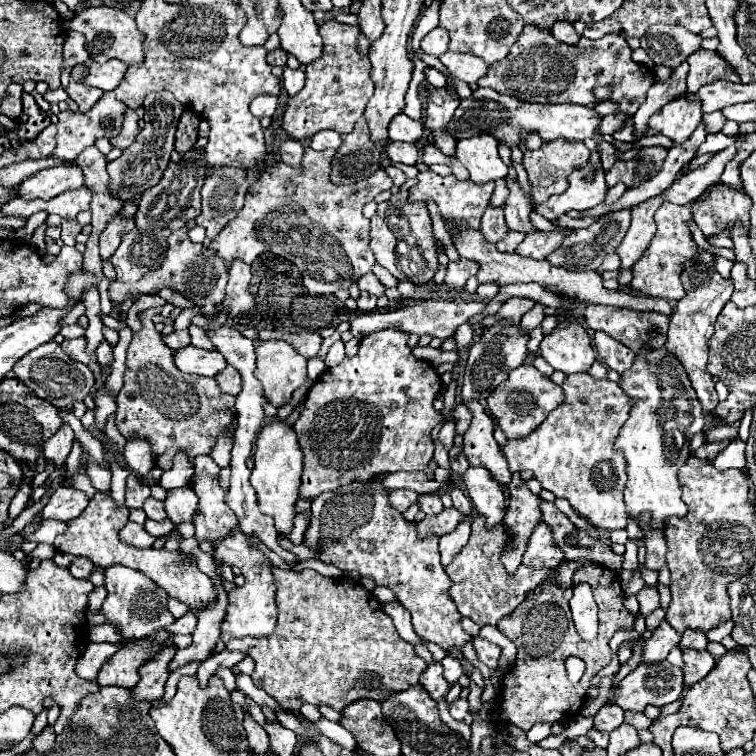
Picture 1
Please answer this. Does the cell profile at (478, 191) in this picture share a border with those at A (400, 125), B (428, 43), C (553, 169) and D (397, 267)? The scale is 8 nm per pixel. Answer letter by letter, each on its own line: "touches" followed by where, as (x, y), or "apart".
A: apart
B: apart
C: apart
D: touches (415, 200)

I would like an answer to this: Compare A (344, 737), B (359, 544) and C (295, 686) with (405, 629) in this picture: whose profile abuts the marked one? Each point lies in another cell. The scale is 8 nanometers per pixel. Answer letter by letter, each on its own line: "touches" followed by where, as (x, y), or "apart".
A: apart
B: touches (411, 618)
C: touches (395, 628)

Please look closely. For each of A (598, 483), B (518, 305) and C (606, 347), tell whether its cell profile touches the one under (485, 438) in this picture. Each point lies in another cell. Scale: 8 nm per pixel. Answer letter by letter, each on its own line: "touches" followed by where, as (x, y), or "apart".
A: touches (505, 461)
B: apart
C: apart

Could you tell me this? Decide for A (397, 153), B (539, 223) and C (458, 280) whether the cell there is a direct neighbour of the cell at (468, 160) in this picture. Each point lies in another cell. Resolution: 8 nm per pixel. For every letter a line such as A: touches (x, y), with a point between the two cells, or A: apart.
A: apart
B: apart
C: apart

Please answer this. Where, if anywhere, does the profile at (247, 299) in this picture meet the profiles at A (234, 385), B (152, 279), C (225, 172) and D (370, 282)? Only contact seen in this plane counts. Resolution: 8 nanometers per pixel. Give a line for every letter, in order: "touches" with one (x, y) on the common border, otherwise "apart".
A: apart
B: touches (225, 285)
C: apart
D: apart

